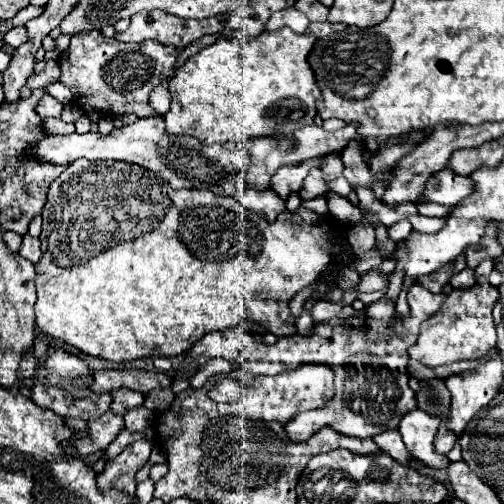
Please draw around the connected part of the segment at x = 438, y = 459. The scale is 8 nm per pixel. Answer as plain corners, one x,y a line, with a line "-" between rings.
419,408
407,412
407,416
403,416
403,420
399,422
399,432
403,436
407,450
415,458
419,458
421,462
427,462
431,468
437,470
451,464
447,456
439,456
433,450
433,438
441,422
443,422
441,416
431,416

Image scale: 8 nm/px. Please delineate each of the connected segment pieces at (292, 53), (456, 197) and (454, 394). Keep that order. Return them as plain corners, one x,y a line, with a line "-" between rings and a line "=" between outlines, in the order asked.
281,28
277,32
261,32
255,40
251,42
241,42
237,38
233,40
217,40
211,46
199,50
195,56
187,58
183,66
179,66
173,74
173,78
169,80
169,94
171,94
171,108
165,114
165,124
167,130
171,134
179,134
181,136
193,136
197,140
201,140
203,144
215,144
215,142
245,142
251,138
259,138
259,136
275,136
275,138
289,138
297,128
303,128
307,124
313,124
315,118
315,100
319,100
319,86
315,84
315,76
311,72
311,66
307,64
307,52
311,52
313,44
315,44
315,36
313,34
295,34
291,28
=
443,168
441,172
429,176
423,190
423,198
427,202
455,206
461,198
469,196
469,192
471,192
471,180
457,176
451,168
=
499,362
477,366
475,370
445,378
445,386
451,392
451,412
447,418
447,428
461,436
467,422
497,396
501,380
503,370

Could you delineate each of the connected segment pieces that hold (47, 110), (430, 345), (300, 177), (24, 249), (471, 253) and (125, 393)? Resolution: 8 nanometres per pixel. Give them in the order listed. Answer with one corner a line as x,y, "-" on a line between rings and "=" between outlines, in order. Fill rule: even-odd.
43,96
37,104
37,114
41,118
47,118
47,116
59,116
63,110
63,104
51,96
=
479,276
473,288
453,289
448,297
447,308
439,310
437,314
429,316
423,322
415,346
409,348
409,356
429,368
453,364
459,360
483,358
491,348
497,346
497,334
495,334
491,310
499,300
499,288
491,286
485,276
=
325,156
313,158
307,162
301,162
297,166
284,166
277,170
271,179
271,189
277,192
281,198
287,198
289,192
297,192
302,187
303,181
309,170
321,168
325,164
-
279,182
279,184
277,184
-
277,188
277,190
275,190
=
29,234
23,236
23,242
21,242
21,248
19,248
19,254
27,260
31,260
33,264
41,258
41,248
39,248
39,238
33,238
=
470,246
465,250
464,254
466,256
467,266
471,269
475,269
485,257
484,250
479,249
478,246
=
121,388
121,390
115,390
113,392
113,404
111,404
111,412
113,414
119,414
119,410
129,410
129,408
135,408
135,406
141,406
145,400
143,394
139,392
133,392
133,390
127,390
127,388

